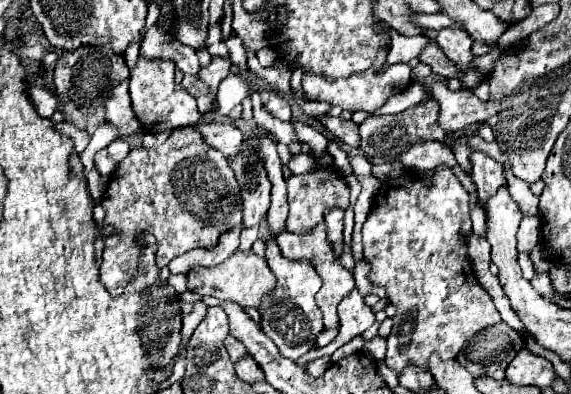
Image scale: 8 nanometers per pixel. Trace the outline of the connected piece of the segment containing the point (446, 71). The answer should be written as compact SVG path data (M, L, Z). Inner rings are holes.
M428 44L422 54L420 54L420 62L428 64L432 68L432 72L444 76L444 78L462 78L464 70L460 70L456 64L452 64L448 60L448 56L444 56L444 52L440 52L440 48L436 48L436 44Z

